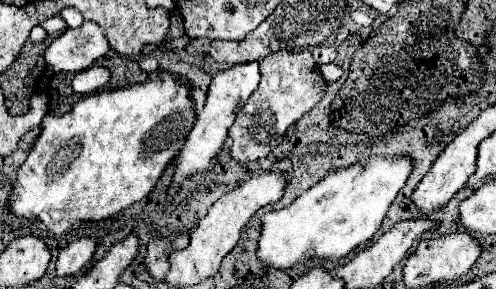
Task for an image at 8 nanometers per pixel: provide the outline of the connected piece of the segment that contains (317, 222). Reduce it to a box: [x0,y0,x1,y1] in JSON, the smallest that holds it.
[257,158,411,270]

